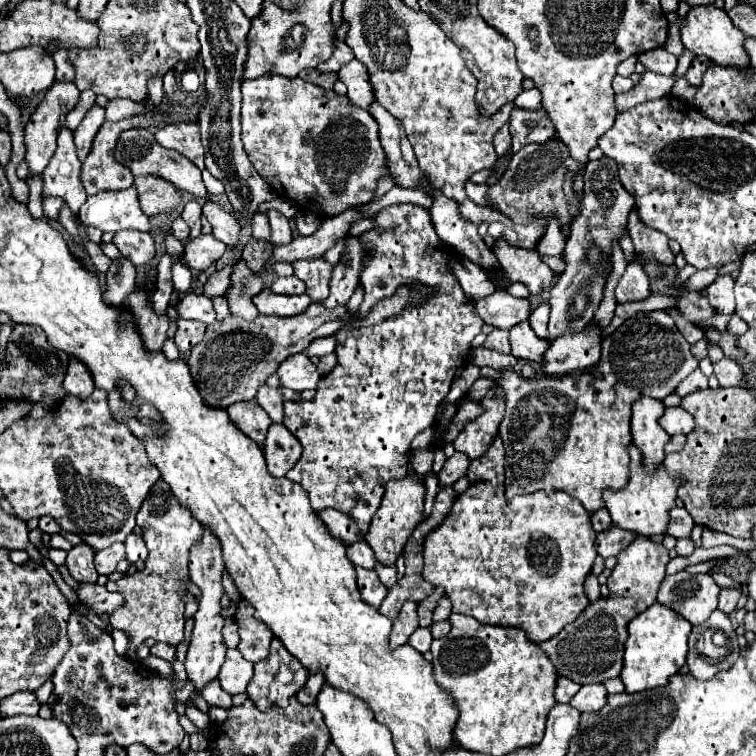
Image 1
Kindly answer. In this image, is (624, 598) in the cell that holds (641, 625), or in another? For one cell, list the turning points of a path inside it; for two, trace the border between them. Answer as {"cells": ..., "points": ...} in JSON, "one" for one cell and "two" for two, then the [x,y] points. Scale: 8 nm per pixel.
{"cells":"two","points":[[620,677],[623,668],[625,643],[629,636],[627,631],[628,624],[638,614],[645,612],[657,601]]}

